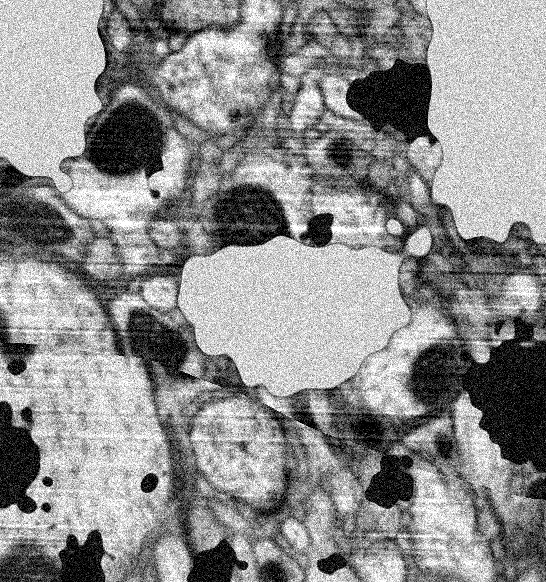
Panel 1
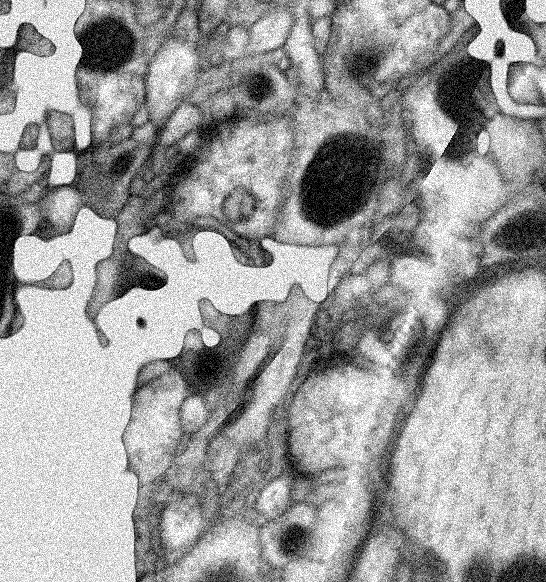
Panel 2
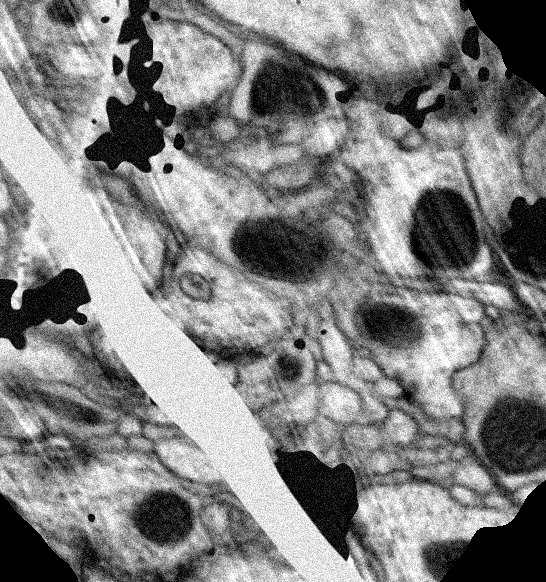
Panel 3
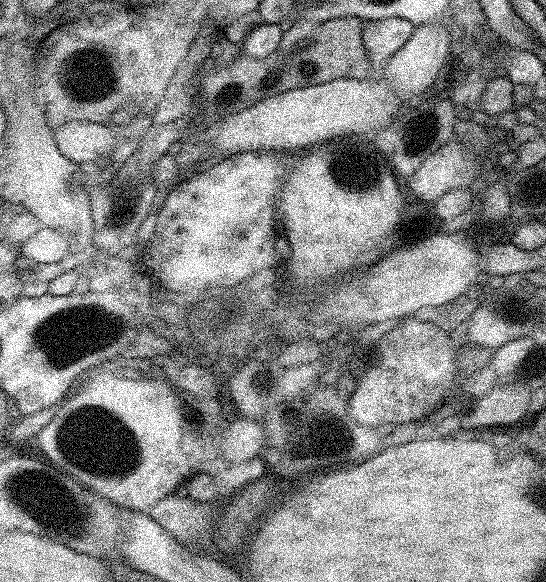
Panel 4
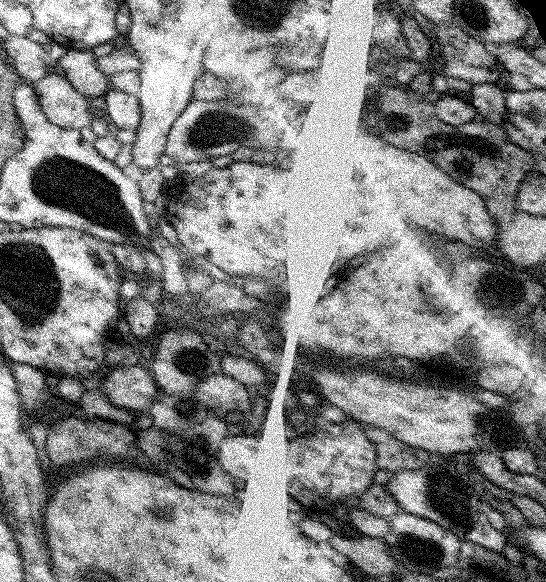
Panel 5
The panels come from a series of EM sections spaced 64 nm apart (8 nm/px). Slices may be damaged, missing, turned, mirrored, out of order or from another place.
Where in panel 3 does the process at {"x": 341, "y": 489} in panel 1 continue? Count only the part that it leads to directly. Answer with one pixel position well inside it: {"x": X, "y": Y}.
{"x": 45, "y": 117}

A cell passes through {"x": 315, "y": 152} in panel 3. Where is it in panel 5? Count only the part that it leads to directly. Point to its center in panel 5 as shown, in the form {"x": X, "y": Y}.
{"x": 131, "y": 385}

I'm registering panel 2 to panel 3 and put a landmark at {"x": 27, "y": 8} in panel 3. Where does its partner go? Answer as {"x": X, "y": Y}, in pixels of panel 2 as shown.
{"x": 270, "y": 566}

